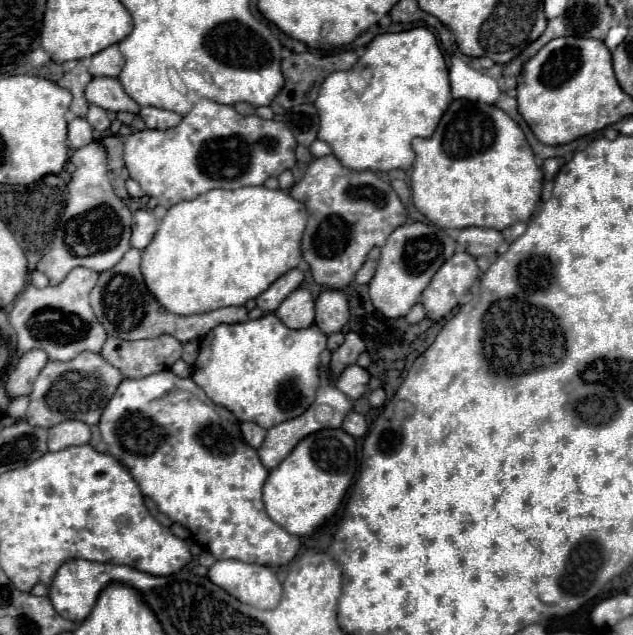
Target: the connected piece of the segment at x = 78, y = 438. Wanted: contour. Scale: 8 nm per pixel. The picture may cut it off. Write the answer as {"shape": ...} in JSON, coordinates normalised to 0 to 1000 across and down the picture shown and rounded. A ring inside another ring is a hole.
{"shape":[[[103,661],[77,677],[77,709],[90,712],[109,702],[137,699],[144,690],[144,677],[128,661]]]}

